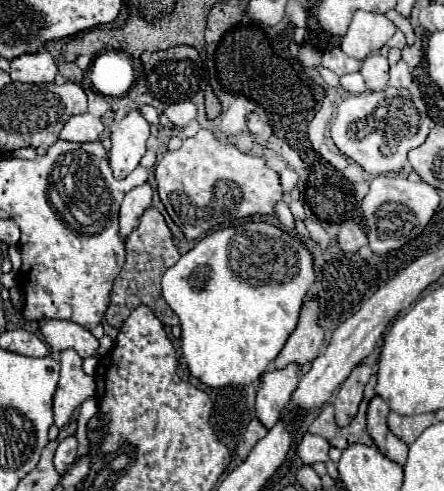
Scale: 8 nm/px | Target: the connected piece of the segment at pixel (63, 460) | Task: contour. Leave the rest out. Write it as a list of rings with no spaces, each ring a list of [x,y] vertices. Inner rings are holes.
[[[71,434],[71,436],[67,436],[65,440],[59,442],[57,452],[55,452],[55,470],[59,474],[63,474],[65,468],[75,462],[75,452],[77,452],[77,438],[75,438],[75,434]]]

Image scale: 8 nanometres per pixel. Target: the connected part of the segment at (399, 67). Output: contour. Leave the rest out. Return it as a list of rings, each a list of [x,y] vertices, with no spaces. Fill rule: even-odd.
[[[399,60],[393,68],[391,68],[391,80],[389,80],[391,86],[397,86],[397,88],[409,88],[411,84],[411,76],[409,76],[409,68],[403,60]]]

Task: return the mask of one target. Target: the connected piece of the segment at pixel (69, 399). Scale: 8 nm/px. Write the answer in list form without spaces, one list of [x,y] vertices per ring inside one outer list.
[[[65,350],[61,358],[61,378],[53,396],[53,418],[61,430],[71,422],[73,412],[89,396],[95,396],[95,380],[81,370],[81,358],[75,350]]]

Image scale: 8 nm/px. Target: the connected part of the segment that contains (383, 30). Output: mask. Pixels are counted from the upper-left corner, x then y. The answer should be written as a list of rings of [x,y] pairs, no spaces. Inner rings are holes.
[[[357,10],[345,34],[345,48],[341,40],[341,50],[355,60],[365,60],[369,54],[379,52],[395,32],[397,26],[385,14]]]

